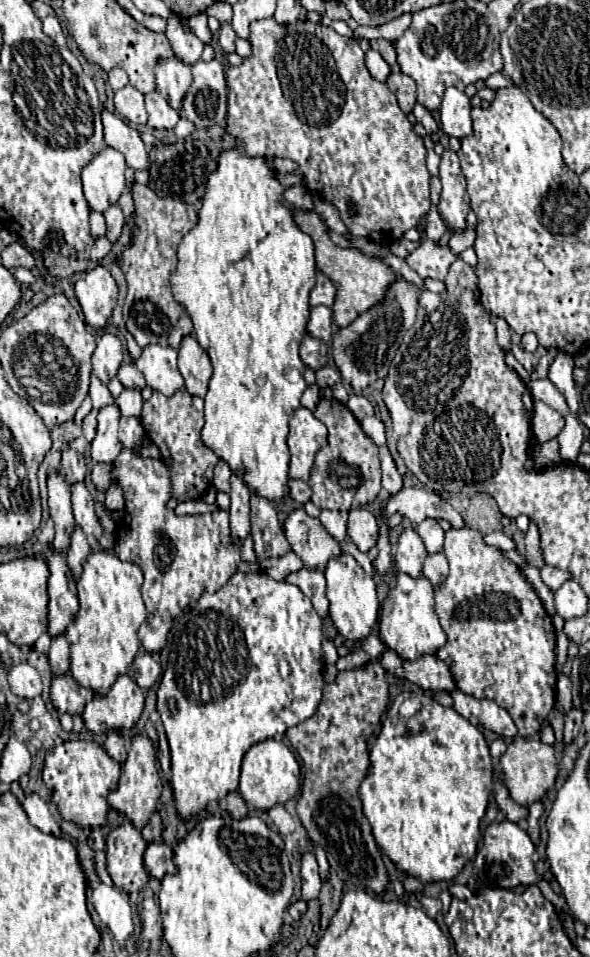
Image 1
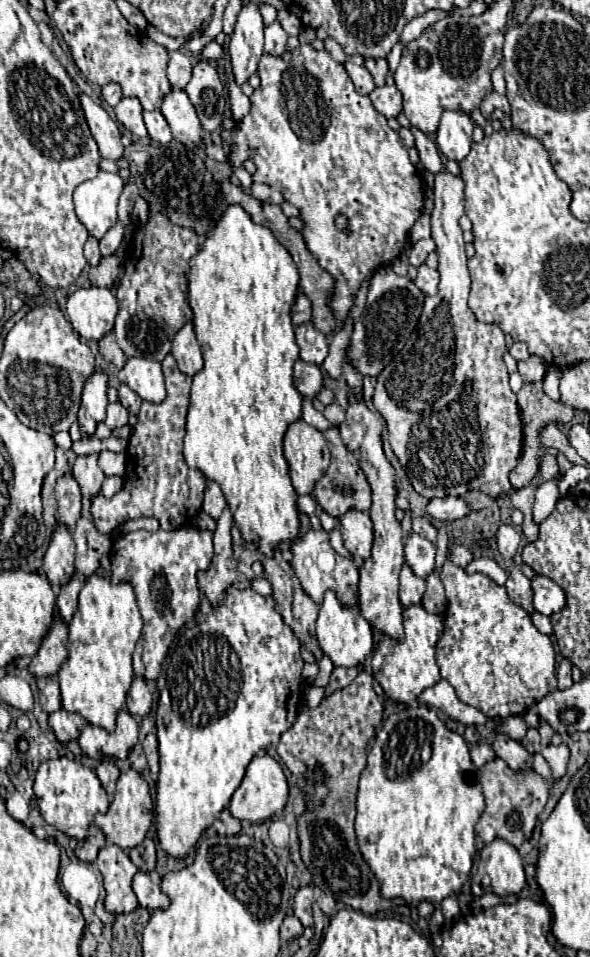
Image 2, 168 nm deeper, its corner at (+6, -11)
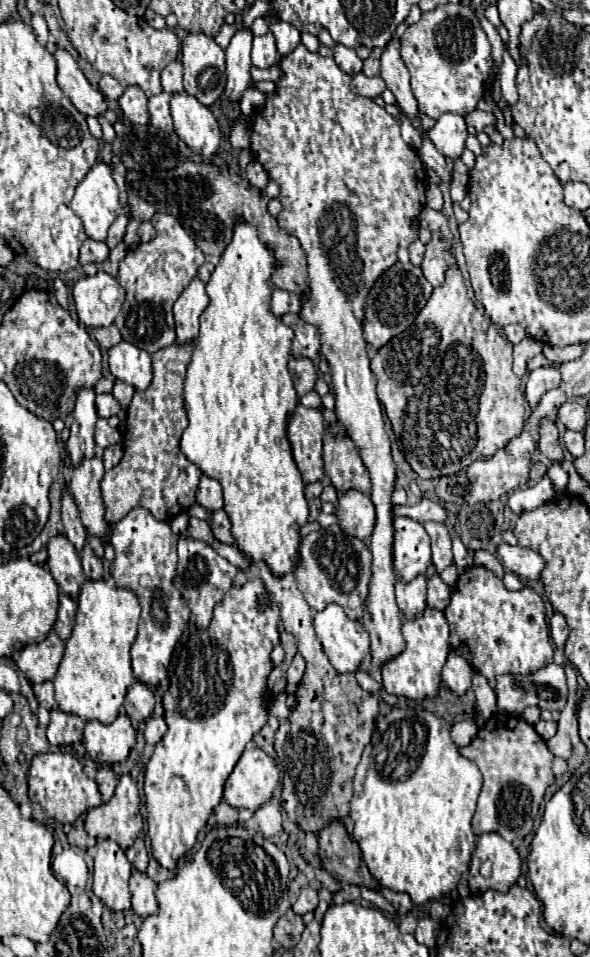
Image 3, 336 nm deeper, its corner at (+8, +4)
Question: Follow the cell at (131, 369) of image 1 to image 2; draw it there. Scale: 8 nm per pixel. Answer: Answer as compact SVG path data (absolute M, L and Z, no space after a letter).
M120 385L120 389L118 389L118 401L122 403L122 407L126 407L128 415L136 415L138 409L140 409L140 403L142 403L142 399L128 385Z

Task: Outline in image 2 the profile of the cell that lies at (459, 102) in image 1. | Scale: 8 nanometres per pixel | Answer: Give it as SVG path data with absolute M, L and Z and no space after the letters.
M444 111L438 133L436 133L436 143L442 155L450 161L462 161L472 145L472 121L464 113L456 111Z

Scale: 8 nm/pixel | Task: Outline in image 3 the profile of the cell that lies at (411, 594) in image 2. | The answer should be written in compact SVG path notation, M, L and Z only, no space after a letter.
M416 576L410 582L396 580L396 602L404 616L416 616L426 608L426 578Z

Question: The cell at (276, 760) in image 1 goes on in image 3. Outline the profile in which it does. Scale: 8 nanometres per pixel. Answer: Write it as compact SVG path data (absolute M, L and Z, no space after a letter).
M250 744L238 760L232 776L224 786L224 800L232 808L248 808L256 812L272 798L280 782L280 770L274 758L262 748Z

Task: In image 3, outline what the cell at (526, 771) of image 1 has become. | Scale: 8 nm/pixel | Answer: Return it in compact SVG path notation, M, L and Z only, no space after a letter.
M474 674L474 686L472 686L474 694L476 694L476 702L478 702L478 708L482 712L482 716L488 720L498 712L498 706L496 706L496 694L492 688L488 688L488 682L482 678L482 676L476 676Z

